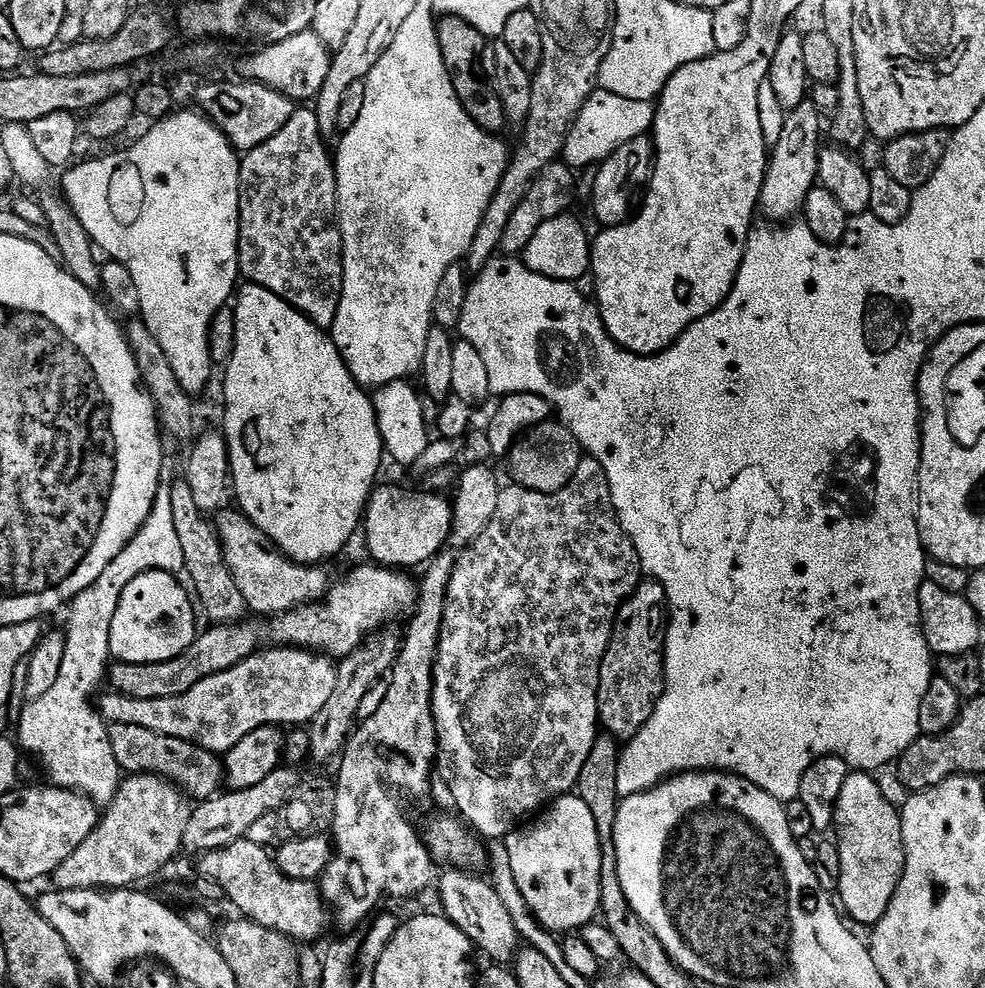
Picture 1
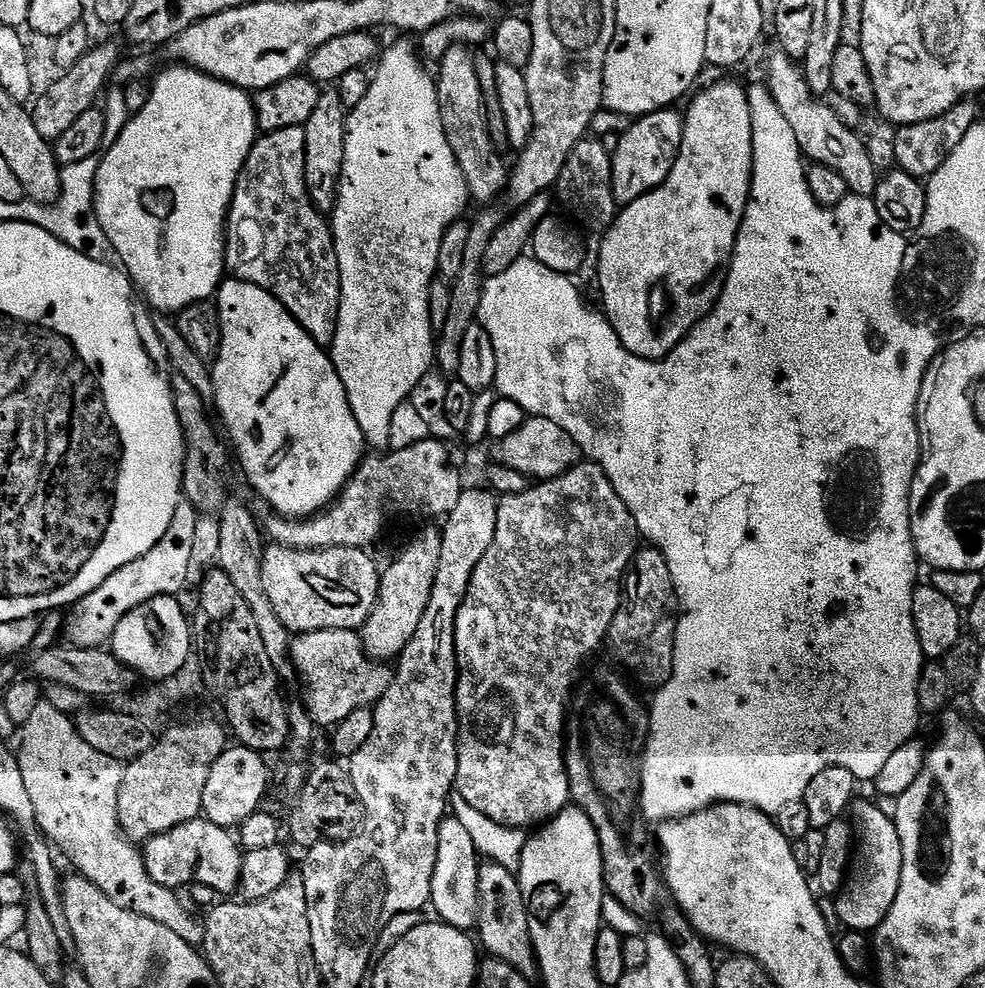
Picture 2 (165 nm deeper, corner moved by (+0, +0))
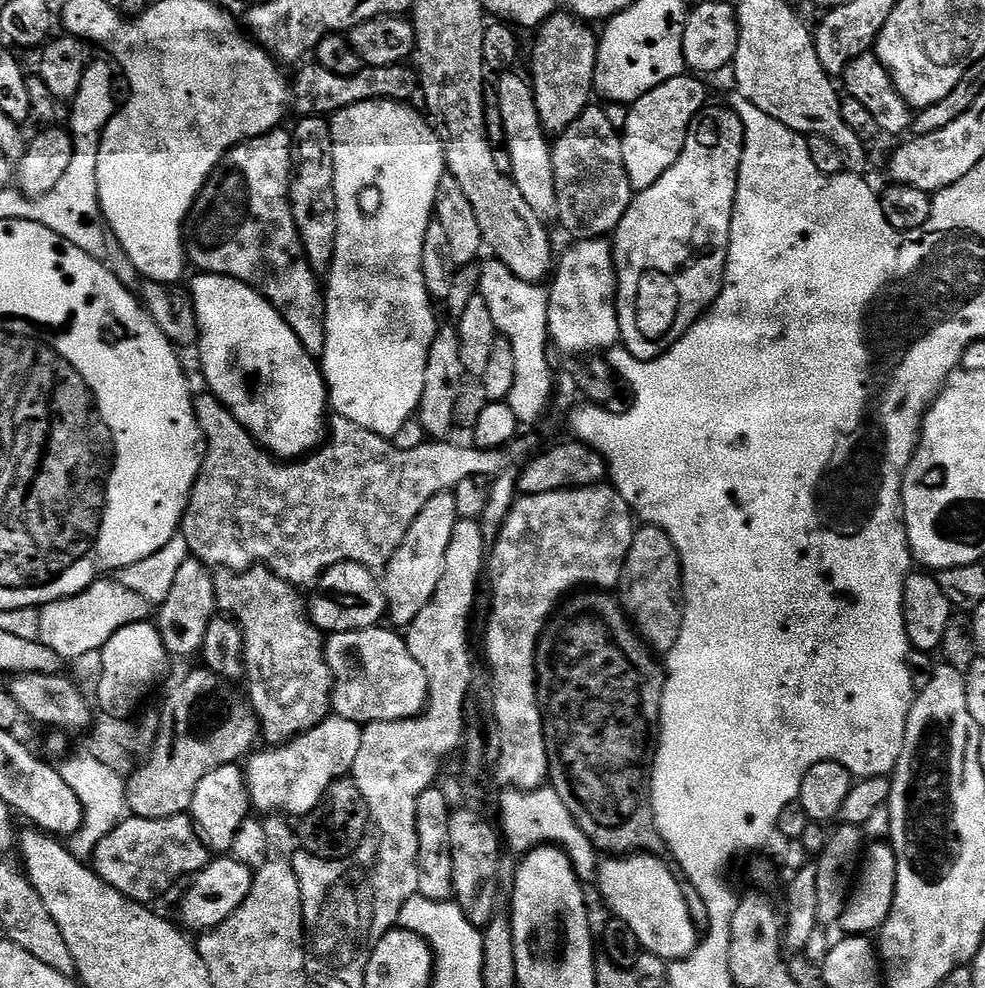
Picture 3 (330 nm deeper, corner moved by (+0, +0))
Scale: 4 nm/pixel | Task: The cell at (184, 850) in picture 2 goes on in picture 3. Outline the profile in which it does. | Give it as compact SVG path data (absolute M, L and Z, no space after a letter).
M191 815L147 820L132 816L120 821L96 848L94 871L126 898L148 906L159 892L173 887L183 876L195 877L210 863L210 849L204 843Z

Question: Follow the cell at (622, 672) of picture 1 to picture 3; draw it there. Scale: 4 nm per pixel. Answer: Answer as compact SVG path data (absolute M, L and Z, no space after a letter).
M652 524L637 527L634 538L630 542L630 554L626 554L622 578L618 585L618 599L620 607L639 632L640 639L652 649L653 653L671 652L672 647L678 642L678 634L682 630L684 621L684 575L680 569L678 550L661 528L655 528Z

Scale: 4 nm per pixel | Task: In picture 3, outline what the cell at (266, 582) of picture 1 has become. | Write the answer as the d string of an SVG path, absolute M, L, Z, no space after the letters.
M339 564L330 570L326 570L315 585L312 600L307 605L306 611L313 624L320 629L321 633L331 634L334 632L357 632L363 628L375 628L385 619L386 601L384 589L377 573L371 568L363 568L360 564Z

